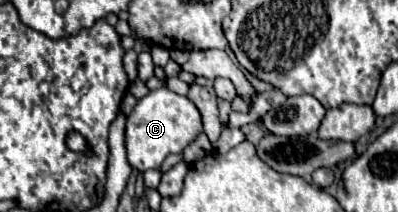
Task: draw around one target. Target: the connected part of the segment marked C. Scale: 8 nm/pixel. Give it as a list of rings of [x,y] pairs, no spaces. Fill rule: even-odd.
[[[167,87],[155,89],[147,97],[139,99],[135,109],[127,115],[127,129],[125,129],[127,159],[131,167],[137,167],[141,173],[147,169],[159,169],[159,165],[167,155],[181,153],[201,133],[203,133],[201,113],[197,111],[193,101],[169,91]]]

